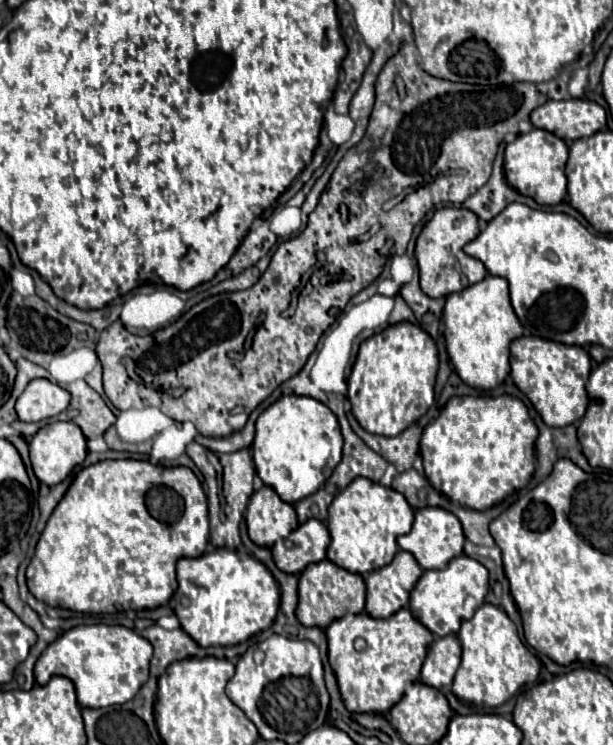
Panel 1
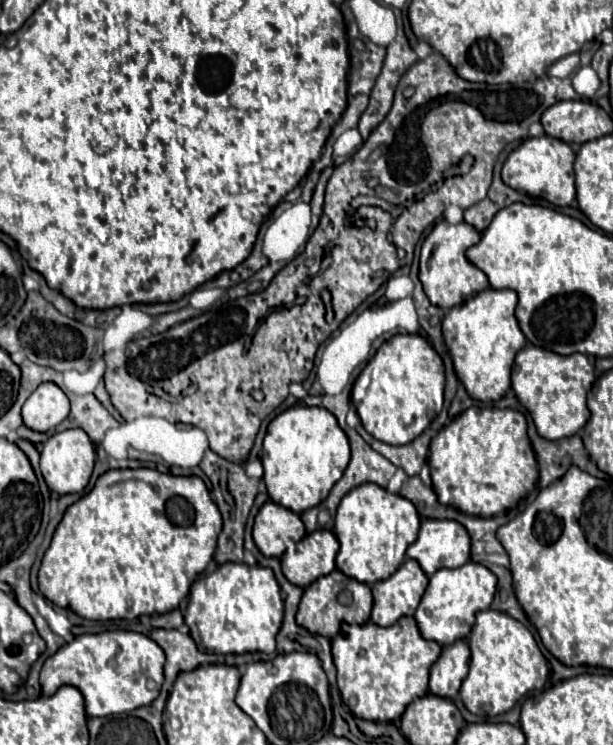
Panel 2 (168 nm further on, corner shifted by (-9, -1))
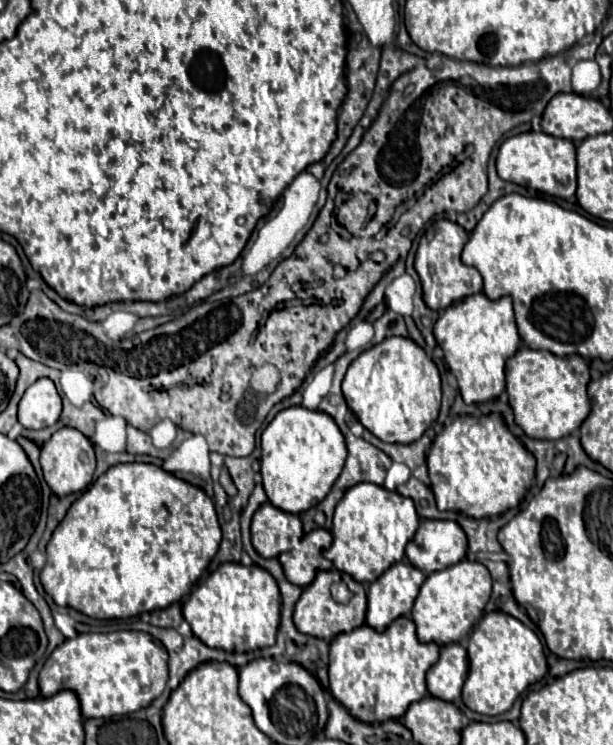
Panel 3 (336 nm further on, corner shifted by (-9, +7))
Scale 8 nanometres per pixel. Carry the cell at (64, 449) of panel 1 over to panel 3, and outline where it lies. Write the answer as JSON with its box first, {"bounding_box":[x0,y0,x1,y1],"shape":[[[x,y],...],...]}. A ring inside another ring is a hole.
{"bounding_box":[40,429,96,495],"shape":[[[58,429],[48,443],[44,443],[42,447],[42,455],[40,455],[40,465],[44,471],[44,479],[48,483],[48,487],[58,495],[70,495],[70,493],[78,493],[84,491],[94,477],[94,469],[96,469],[96,457],[94,457],[94,445],[78,431],[78,429]]]}

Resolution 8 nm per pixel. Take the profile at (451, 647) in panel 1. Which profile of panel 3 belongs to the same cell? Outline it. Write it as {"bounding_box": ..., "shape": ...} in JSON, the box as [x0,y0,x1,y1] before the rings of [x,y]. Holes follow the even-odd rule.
{"bounding_box":[426,643,468,701],"shape":[[[450,643],[450,645],[442,645],[440,647],[440,659],[438,663],[434,663],[428,673],[426,673],[426,685],[428,685],[428,693],[432,697],[442,697],[442,701],[456,701],[462,693],[462,685],[466,681],[468,675],[468,655],[462,643]]]}

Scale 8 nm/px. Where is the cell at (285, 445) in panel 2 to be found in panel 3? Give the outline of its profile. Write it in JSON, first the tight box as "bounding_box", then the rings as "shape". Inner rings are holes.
{"bounding_box":[260,407,346,515],"shape":[[[288,407],[280,411],[262,433],[260,473],[268,501],[286,511],[300,515],[316,507],[332,489],[344,469],[346,443],[334,419],[322,411]]]}

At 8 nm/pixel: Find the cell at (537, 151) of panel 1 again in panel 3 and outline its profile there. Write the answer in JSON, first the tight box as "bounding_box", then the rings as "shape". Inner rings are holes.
{"bounding_box":[496,131,576,199],"shape":[[[528,131],[514,137],[508,137],[496,157],[498,175],[504,181],[518,183],[542,191],[550,197],[570,199],[576,193],[576,149],[568,139],[548,135],[544,131]]]}

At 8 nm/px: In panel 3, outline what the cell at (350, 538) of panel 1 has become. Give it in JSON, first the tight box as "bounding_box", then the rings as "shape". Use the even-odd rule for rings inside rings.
{"bounding_box":[326,483,418,583],"shape":[[[358,483],[350,487],[336,505],[332,537],[334,543],[326,557],[342,573],[348,573],[358,583],[376,581],[390,565],[404,559],[404,547],[412,541],[418,529],[414,503],[394,491],[374,483]]]}

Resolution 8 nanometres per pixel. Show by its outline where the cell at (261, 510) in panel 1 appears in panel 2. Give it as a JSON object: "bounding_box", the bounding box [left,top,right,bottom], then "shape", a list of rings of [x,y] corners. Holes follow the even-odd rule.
{"bounding_box":[254,501,306,557],"shape":[[[266,501],[254,521],[254,543],[266,557],[280,557],[286,551],[286,543],[300,541],[306,535],[306,527],[298,513]]]}

